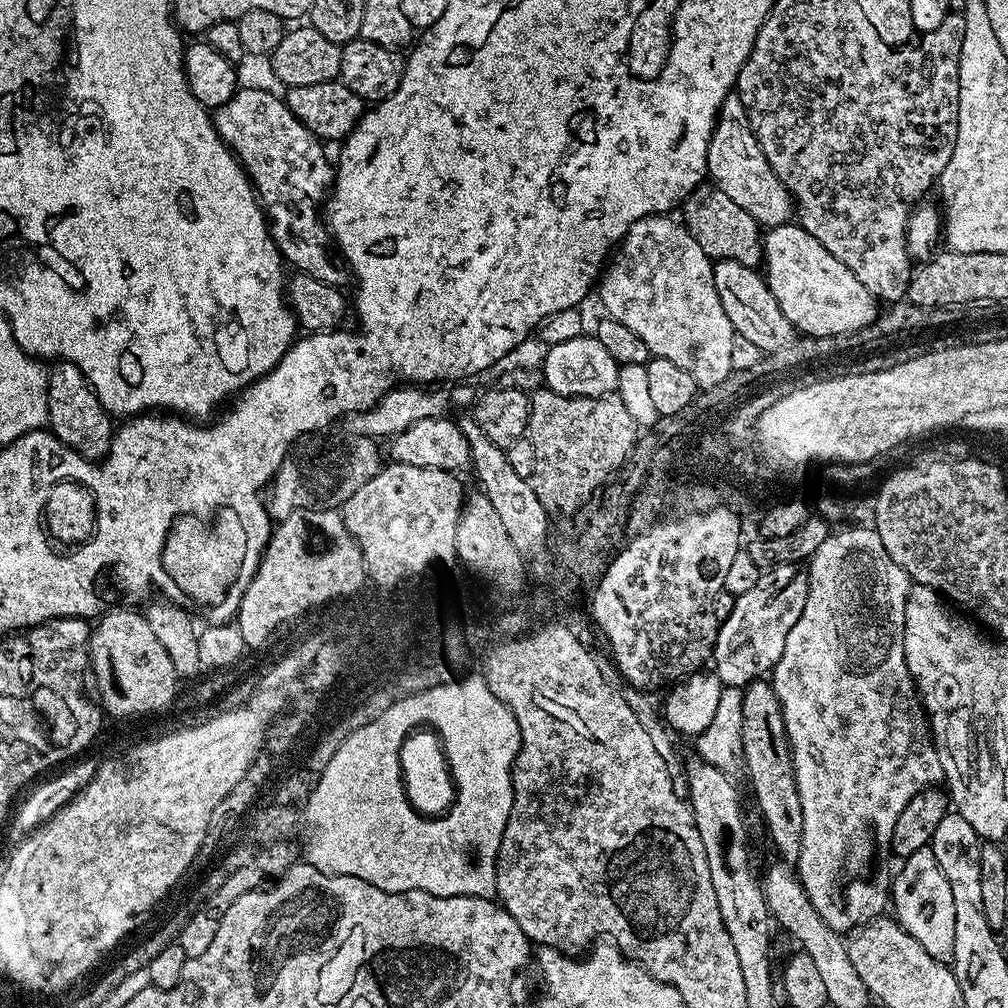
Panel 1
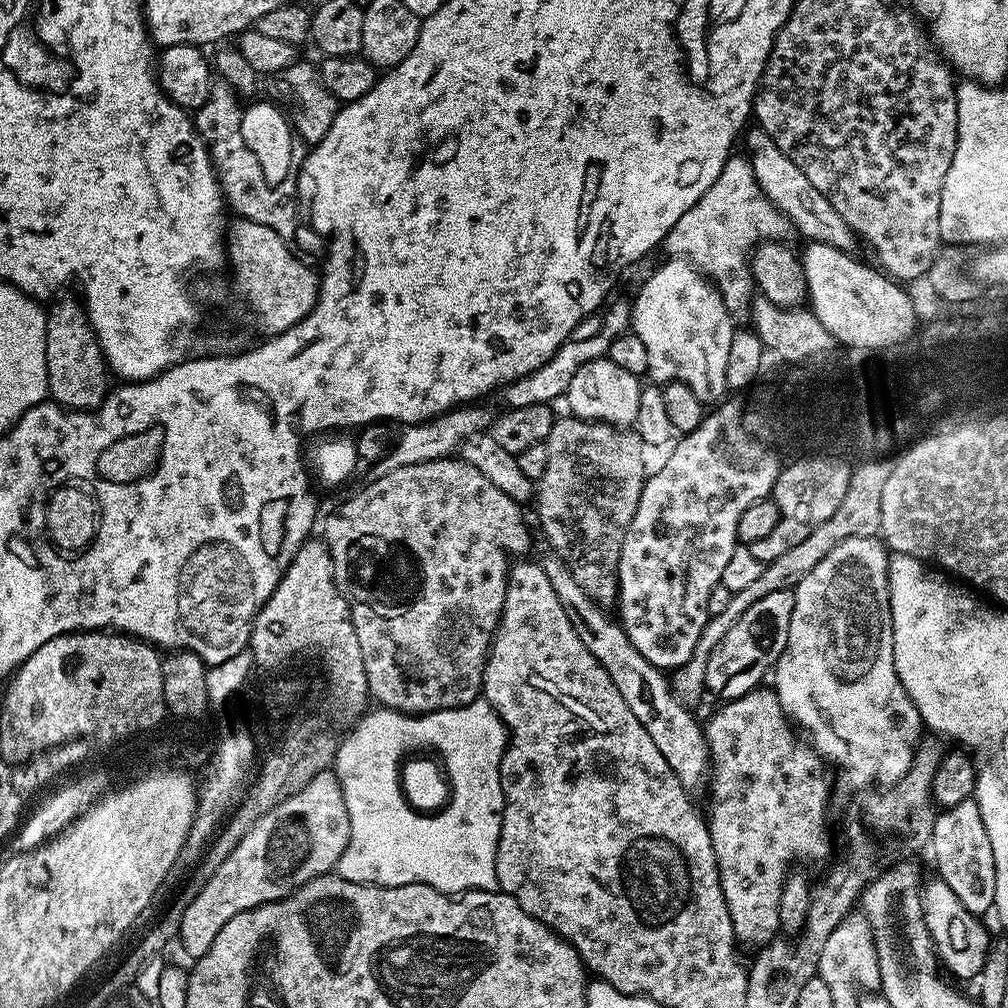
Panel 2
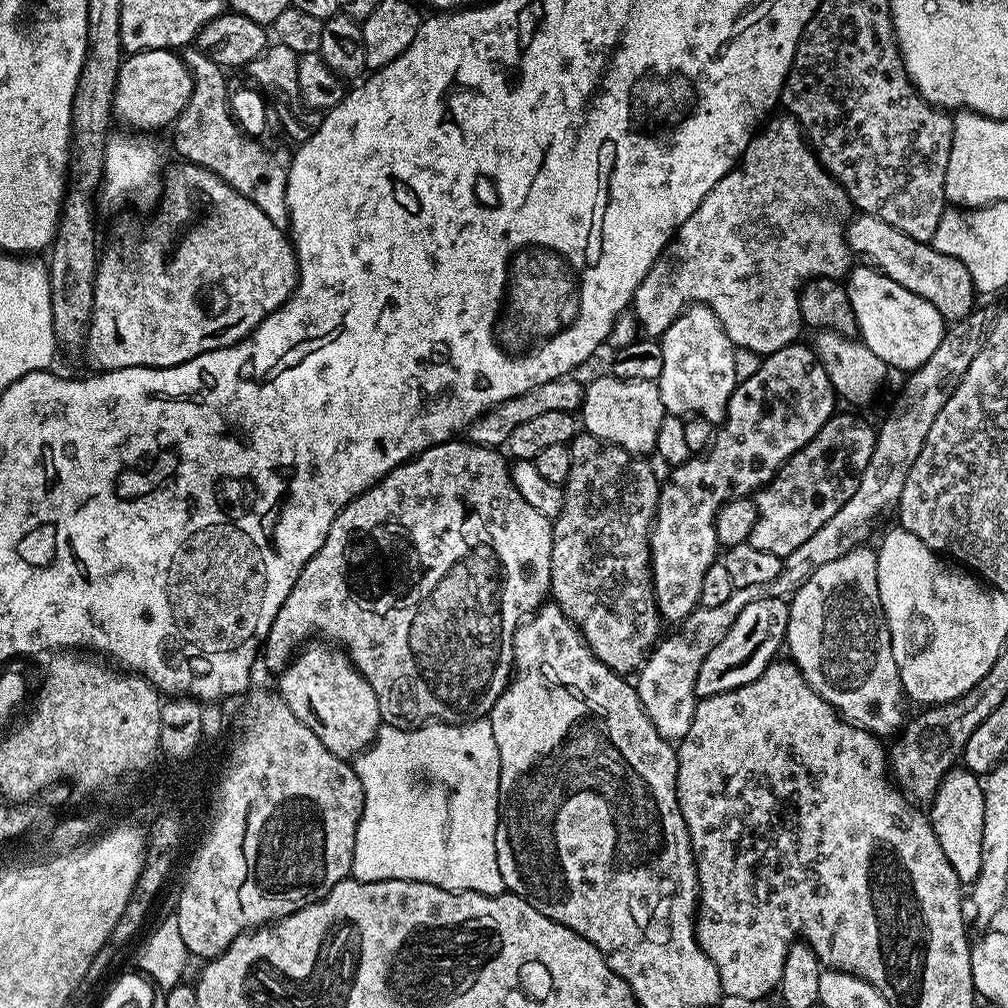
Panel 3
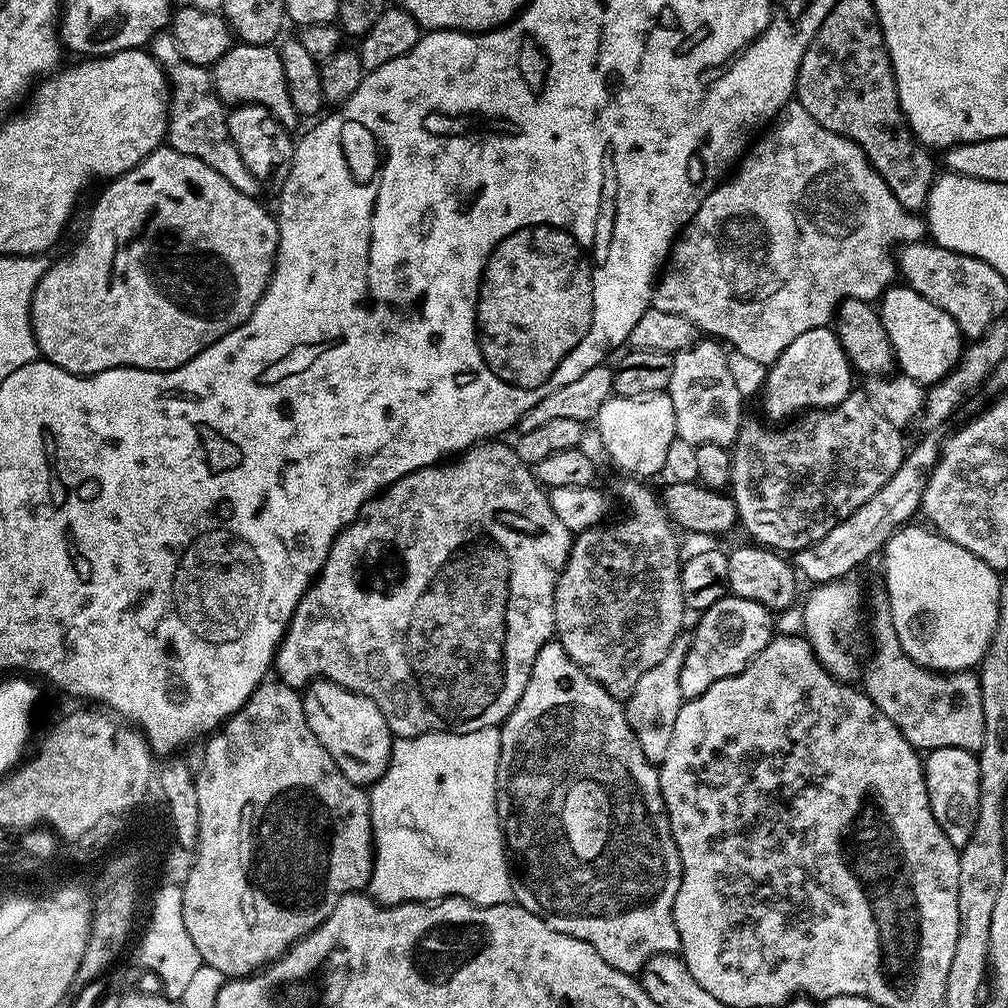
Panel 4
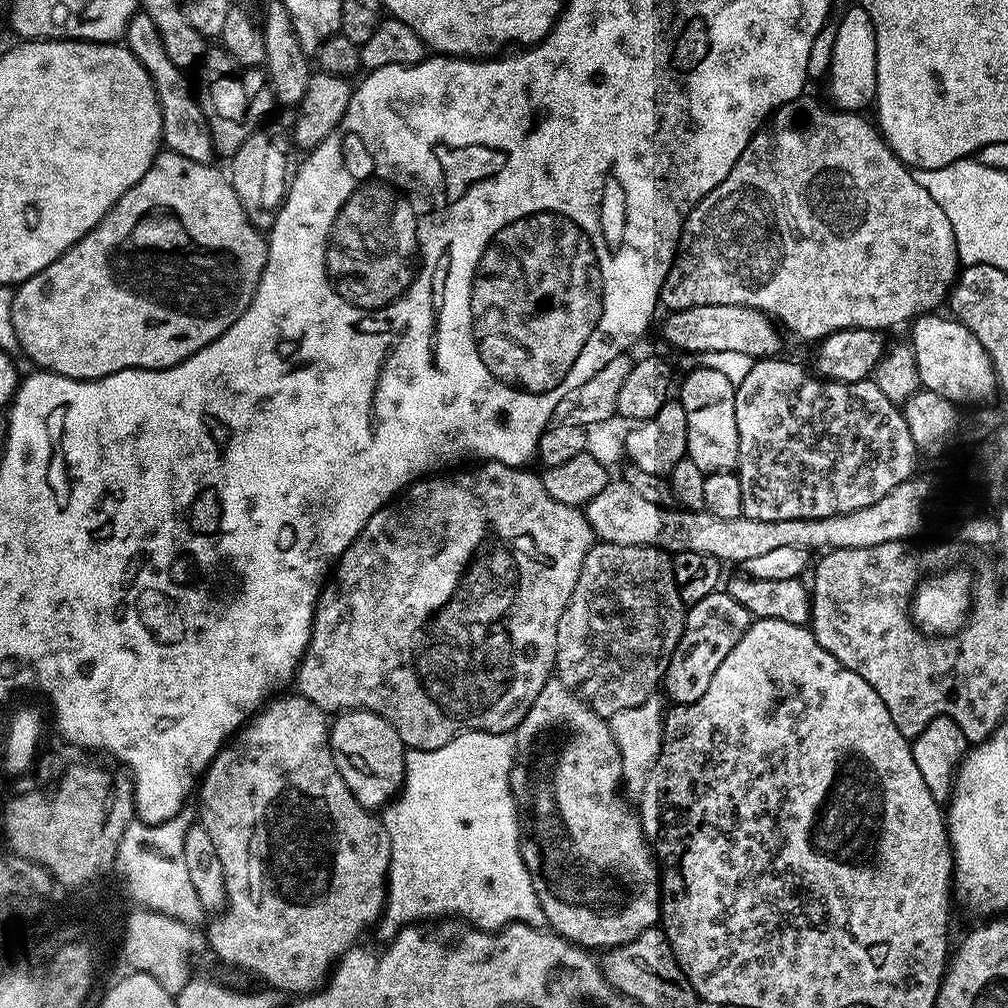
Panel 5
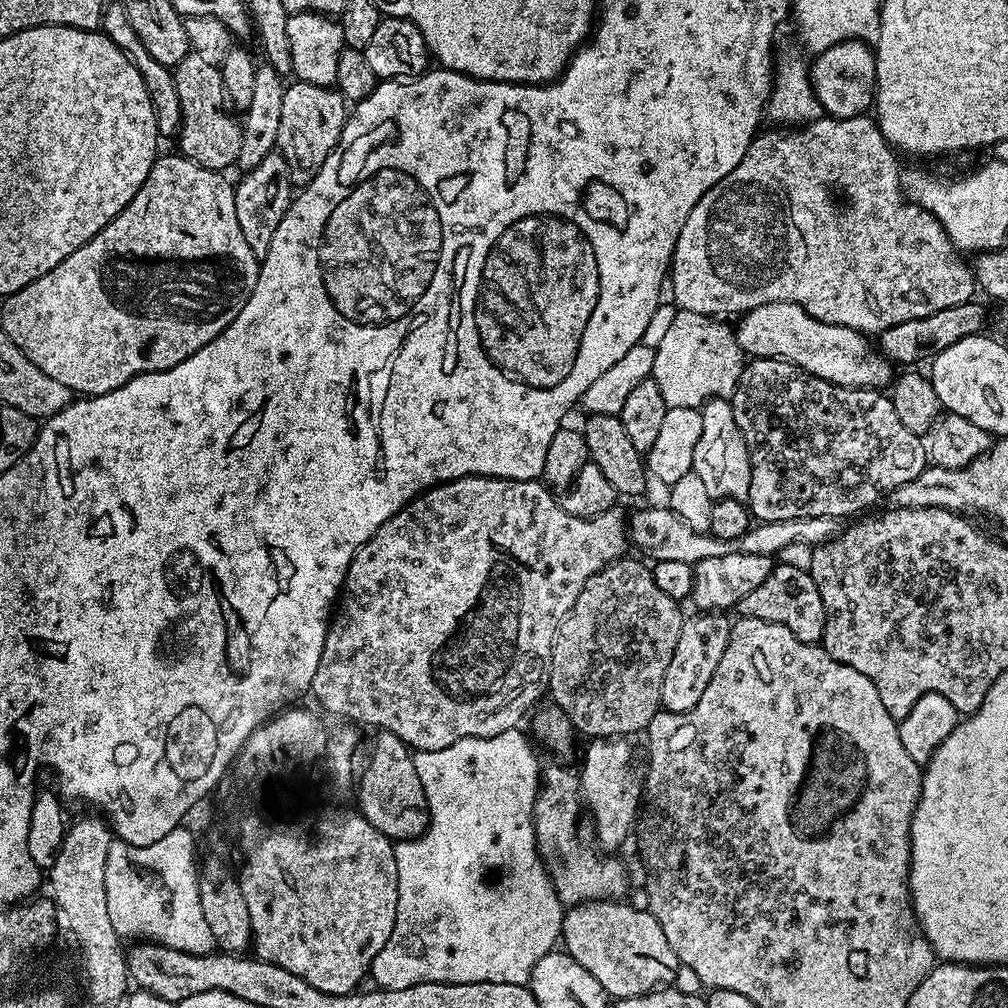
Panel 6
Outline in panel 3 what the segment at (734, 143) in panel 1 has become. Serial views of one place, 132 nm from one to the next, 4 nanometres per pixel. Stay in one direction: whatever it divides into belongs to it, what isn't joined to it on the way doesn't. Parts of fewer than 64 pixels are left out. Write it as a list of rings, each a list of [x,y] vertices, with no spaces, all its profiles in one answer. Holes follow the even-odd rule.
[[[856,214],[849,219],[846,229],[848,247],[853,253],[869,256],[871,263],[885,276],[894,278],[898,286],[906,286],[910,294],[918,294],[918,298],[926,298],[944,315],[945,321],[955,322],[968,316],[974,310],[972,296],[974,289],[970,272],[962,262],[942,254],[938,249],[929,246],[923,240],[915,240],[902,230],[890,226],[890,222],[882,222],[874,214]]]

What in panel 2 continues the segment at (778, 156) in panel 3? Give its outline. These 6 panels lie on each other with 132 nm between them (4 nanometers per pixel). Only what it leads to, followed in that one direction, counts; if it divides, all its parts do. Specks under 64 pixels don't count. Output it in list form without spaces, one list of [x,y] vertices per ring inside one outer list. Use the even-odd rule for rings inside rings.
[[[739,154],[729,156],[722,174],[714,178],[714,186],[674,222],[670,234],[665,238],[662,248],[668,251],[667,255],[672,258],[683,258],[692,267],[697,268],[703,276],[707,276],[712,281],[713,286],[720,291],[720,296],[724,299],[724,305],[729,314],[734,318],[740,316],[747,317],[752,307],[754,299],[754,281],[752,279],[752,269],[750,267],[750,257],[757,244],[766,240],[787,241],[788,235],[793,235],[792,223],[786,219],[784,213],[765,196],[756,183],[756,175],[752,169],[751,159],[744,160]],[[620,300],[617,304],[609,303],[603,313],[601,330],[598,335],[594,335],[585,340],[569,339],[564,343],[546,363],[538,370],[524,375],[518,380],[513,380],[503,387],[505,405],[511,408],[526,405],[550,404],[558,396],[563,397],[568,390],[570,379],[578,372],[580,366],[586,362],[599,360],[605,357],[610,346],[619,336],[623,336],[630,328],[630,304]]]

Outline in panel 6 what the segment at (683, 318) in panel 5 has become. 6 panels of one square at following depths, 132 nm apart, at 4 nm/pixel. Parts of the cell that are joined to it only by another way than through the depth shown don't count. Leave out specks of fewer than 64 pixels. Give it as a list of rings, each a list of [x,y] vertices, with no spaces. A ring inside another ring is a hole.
[[[770,302],[739,317],[734,344],[752,358],[789,360],[802,370],[847,388],[884,390],[894,379],[894,364],[883,352],[868,345],[869,337],[850,326],[822,322],[790,302]]]

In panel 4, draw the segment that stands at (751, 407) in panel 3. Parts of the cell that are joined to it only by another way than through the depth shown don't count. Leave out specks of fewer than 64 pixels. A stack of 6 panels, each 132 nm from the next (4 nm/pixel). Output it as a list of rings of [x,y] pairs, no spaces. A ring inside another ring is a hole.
[[[828,326],[806,330],[806,334],[794,338],[794,342],[790,342],[790,346],[786,346],[769,367],[762,389],[763,415],[769,421],[784,422],[809,410],[833,408],[853,391],[852,376],[854,369],[848,363],[848,356],[842,350],[835,331]]]

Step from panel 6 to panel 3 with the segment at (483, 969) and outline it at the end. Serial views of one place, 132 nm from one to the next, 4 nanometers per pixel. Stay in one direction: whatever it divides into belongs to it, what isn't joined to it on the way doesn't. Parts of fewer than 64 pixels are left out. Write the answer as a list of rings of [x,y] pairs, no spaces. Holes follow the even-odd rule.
[[[487,718],[468,720],[465,724],[433,722],[422,728],[395,728],[384,724],[376,731],[376,738],[372,741],[372,745],[355,757],[354,767],[358,774],[358,782],[362,782],[364,809],[356,831],[351,879],[362,882],[417,880],[447,892],[477,892],[483,896],[505,895],[506,889],[502,882],[502,873],[498,871],[498,854],[496,853],[496,831],[500,817],[500,759],[498,746],[494,742],[494,730]]]

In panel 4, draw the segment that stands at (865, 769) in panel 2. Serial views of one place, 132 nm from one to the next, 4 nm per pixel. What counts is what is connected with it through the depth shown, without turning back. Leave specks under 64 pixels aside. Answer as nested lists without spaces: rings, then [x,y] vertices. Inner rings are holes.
[[[845,578],[831,580],[828,584],[815,585],[812,593],[804,600],[804,629],[802,635],[826,671],[836,680],[856,682],[862,676],[862,654],[860,652],[860,632],[866,626],[866,596],[860,593],[860,588],[855,584],[855,579]]]

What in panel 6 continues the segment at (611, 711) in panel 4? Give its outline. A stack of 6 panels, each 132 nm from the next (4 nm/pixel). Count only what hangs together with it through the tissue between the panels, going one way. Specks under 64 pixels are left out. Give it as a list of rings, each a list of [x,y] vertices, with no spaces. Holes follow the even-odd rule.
[[[552,764],[549,768],[547,765],[542,772],[540,793],[536,796],[532,811],[532,825],[540,860],[561,904],[571,906],[591,900],[619,901],[630,892],[628,868],[622,861],[612,857],[615,855],[601,854],[595,847],[587,848],[576,837],[576,827],[580,824],[580,808],[582,812],[579,775],[573,769],[571,772],[560,764]]]

